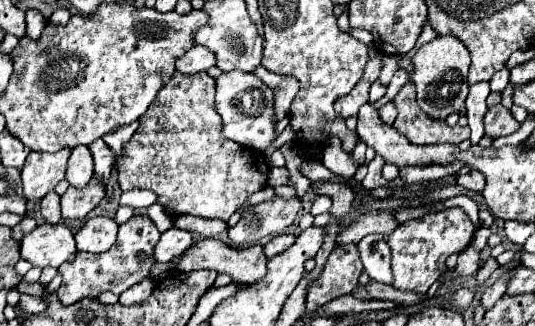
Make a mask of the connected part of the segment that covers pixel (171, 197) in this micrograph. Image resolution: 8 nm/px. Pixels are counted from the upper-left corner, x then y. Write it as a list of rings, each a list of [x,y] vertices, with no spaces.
[[[176,71],[168,85],[160,89],[156,101],[140,117],[140,127],[124,147],[124,159],[120,163],[118,181],[122,191],[128,189],[150,189],[158,195],[158,203],[172,215],[196,215],[204,219],[228,221],[230,215],[246,203],[246,199],[264,189],[268,181],[268,165],[260,151],[238,145],[222,135],[222,117],[214,107],[216,81],[206,73],[184,75]]]

